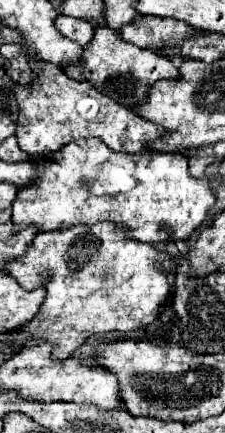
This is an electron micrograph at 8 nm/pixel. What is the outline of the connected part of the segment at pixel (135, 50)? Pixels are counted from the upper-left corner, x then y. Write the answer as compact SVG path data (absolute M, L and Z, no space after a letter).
M96 27L94 39L88 43L86 51L82 53L82 59L82 67L66 67L64 73L76 81L86 79L92 87L98 87L100 93L124 107L136 107L138 103L142 103L156 81L178 79L178 69L168 57L150 49L140 49L134 43L124 41L108 27Z

